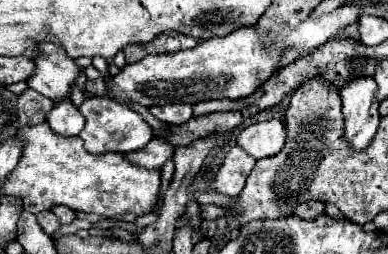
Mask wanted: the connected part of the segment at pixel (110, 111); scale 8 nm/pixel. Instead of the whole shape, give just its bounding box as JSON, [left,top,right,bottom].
[79,96,153,154]

